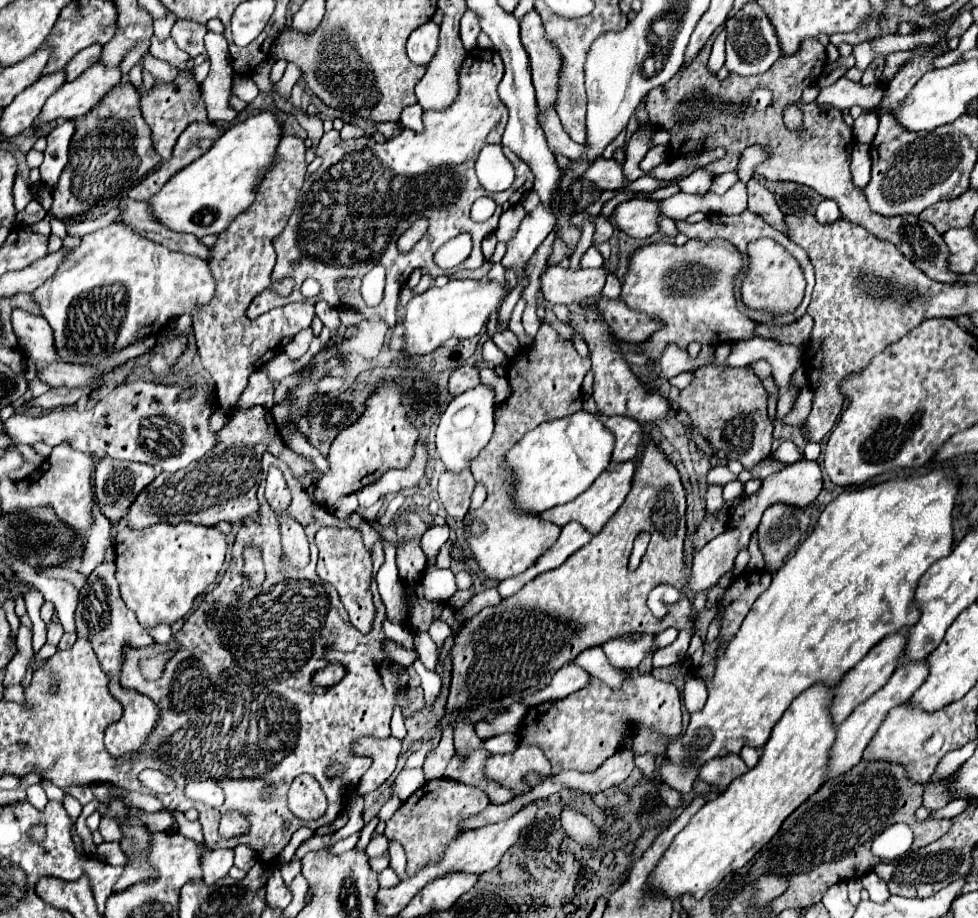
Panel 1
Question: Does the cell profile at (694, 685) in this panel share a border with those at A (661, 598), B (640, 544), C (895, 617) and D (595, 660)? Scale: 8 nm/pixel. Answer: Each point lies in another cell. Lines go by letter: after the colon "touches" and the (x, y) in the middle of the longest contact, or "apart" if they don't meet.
A: apart
B: apart
C: touches (706, 692)
D: apart

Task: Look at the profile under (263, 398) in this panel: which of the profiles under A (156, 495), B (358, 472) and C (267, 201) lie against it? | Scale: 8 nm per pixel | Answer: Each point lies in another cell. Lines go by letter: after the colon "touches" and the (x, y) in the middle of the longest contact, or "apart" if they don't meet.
A: touches (253, 407)
B: apart
C: touches (245, 387)

